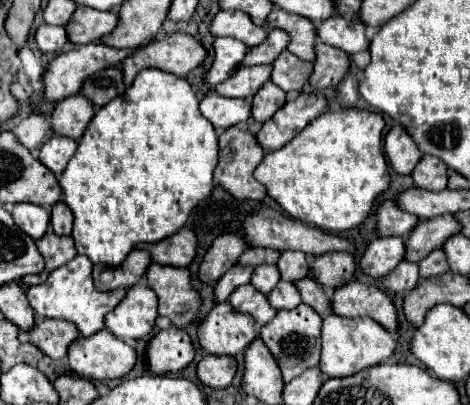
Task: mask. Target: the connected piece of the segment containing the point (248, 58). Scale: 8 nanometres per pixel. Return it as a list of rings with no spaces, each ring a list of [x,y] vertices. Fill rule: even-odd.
[[[272,28],[268,30],[268,38],[254,48],[248,48],[246,56],[244,56],[244,64],[246,66],[254,66],[254,64],[272,64],[274,58],[288,46],[288,34],[284,30]]]

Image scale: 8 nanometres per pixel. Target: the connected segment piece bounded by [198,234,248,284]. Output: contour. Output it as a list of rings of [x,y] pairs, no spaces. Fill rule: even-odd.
[[[224,234],[218,236],[212,246],[208,248],[206,256],[200,262],[198,268],[198,280],[202,284],[212,284],[218,282],[220,276],[230,270],[236,260],[240,258],[240,254],[246,250],[248,246],[244,242],[240,242],[240,238],[236,234]]]

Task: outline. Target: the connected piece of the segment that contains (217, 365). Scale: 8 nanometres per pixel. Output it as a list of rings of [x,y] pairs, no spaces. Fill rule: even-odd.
[[[204,356],[198,362],[198,380],[210,388],[226,388],[236,374],[236,360],[228,356]]]

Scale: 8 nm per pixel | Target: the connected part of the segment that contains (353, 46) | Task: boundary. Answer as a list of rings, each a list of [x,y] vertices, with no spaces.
[[[330,16],[316,26],[316,36],[334,48],[344,50],[348,56],[360,50],[368,50],[370,42],[364,36],[364,24],[360,20],[348,22],[342,16]]]

